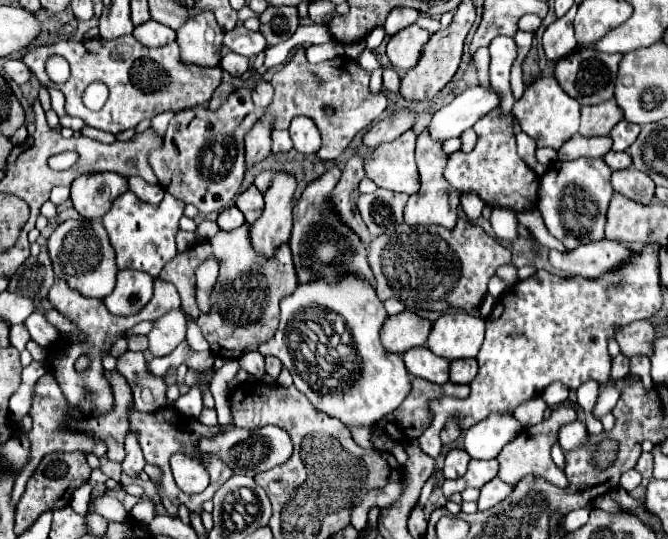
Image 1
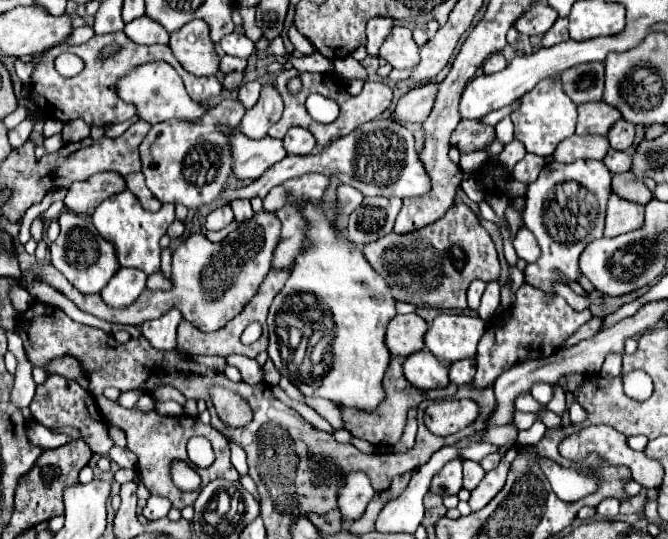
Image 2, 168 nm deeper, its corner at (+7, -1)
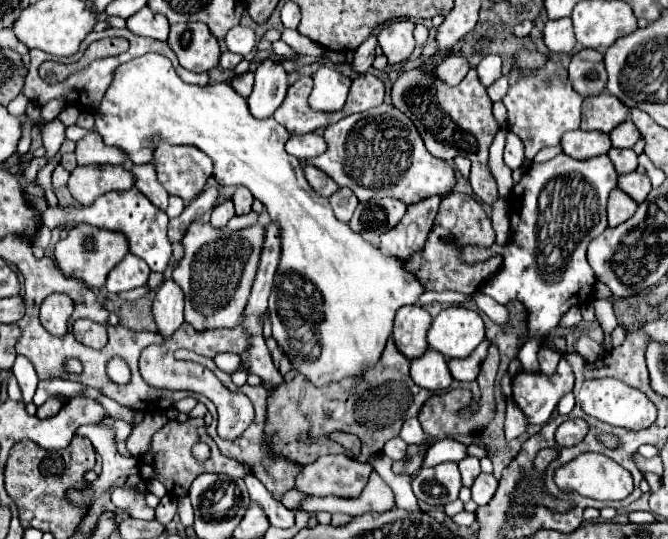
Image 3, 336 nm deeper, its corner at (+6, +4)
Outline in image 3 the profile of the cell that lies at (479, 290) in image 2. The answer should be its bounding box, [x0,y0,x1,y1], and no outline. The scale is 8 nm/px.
[463,153,617,373]

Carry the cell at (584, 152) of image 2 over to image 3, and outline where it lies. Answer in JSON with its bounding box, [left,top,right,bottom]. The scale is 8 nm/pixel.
[561,131,611,159]

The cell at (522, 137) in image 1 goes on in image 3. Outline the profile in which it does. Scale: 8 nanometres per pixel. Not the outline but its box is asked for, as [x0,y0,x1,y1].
[503,131,525,169]

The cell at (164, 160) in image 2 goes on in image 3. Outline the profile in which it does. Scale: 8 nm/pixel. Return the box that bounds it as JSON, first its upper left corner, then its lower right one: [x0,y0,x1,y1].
[153,139,213,203]

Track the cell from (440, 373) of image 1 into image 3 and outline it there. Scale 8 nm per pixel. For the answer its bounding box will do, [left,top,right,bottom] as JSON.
[411,349,453,391]

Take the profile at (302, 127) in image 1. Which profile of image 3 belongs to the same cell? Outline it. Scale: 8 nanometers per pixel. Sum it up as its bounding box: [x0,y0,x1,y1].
[285,133,325,159]

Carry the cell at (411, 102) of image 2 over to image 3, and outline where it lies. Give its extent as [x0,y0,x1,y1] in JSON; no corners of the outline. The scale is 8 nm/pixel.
[433,55,469,87]

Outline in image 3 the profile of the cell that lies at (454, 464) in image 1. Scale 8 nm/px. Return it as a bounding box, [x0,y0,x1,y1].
[413,463,461,505]

